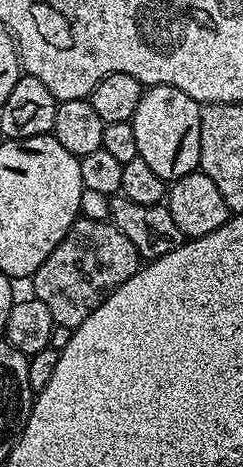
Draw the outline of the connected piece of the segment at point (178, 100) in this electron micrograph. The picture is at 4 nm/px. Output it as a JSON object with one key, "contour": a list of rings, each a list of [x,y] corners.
{"contour":[[[147,86],[133,117],[138,158],[148,161],[156,177],[173,181],[200,167],[200,117],[202,107],[175,87]]]}

